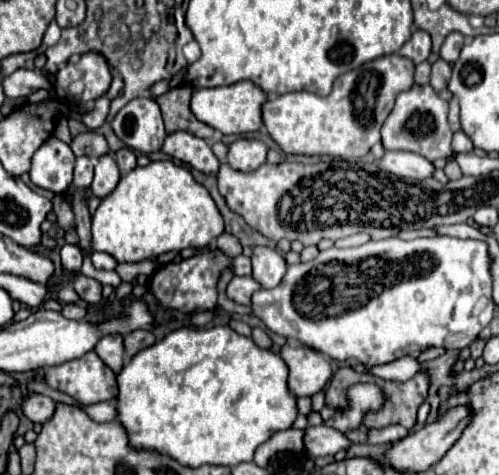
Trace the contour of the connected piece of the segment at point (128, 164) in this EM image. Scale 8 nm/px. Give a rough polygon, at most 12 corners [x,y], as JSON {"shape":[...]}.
{"shape":[[127,147],[111,153],[121,173],[137,167],[135,153]]}

